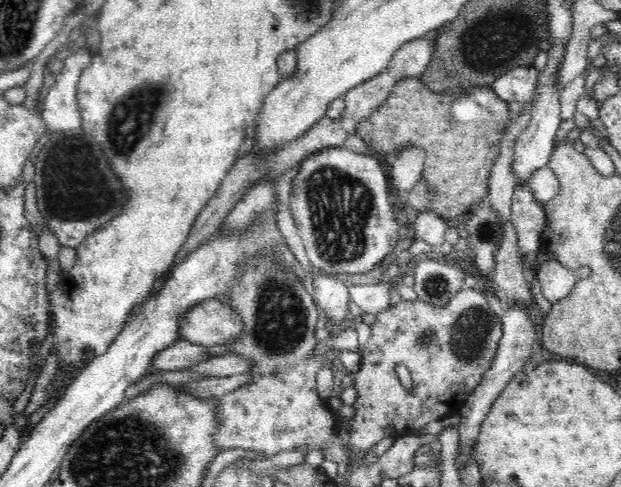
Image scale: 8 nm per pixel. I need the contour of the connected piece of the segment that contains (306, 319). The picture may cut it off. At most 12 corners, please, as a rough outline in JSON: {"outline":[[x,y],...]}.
{"outline":[[263,249],[221,301],[253,380],[219,399],[218,452],[304,446],[350,464],[317,391],[310,284]]}

